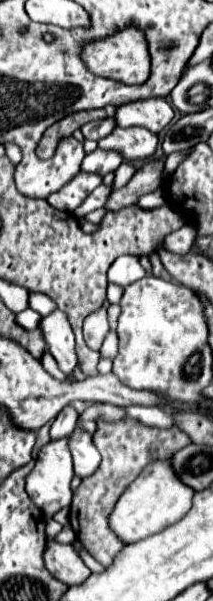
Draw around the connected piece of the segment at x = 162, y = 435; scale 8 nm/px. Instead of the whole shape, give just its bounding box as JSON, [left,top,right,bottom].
[69,419,191,565]

